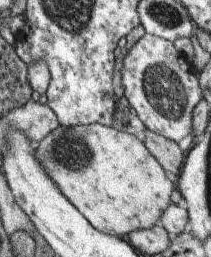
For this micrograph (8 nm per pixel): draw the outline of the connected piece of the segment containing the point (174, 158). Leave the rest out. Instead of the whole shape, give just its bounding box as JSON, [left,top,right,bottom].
[141,129,184,175]

